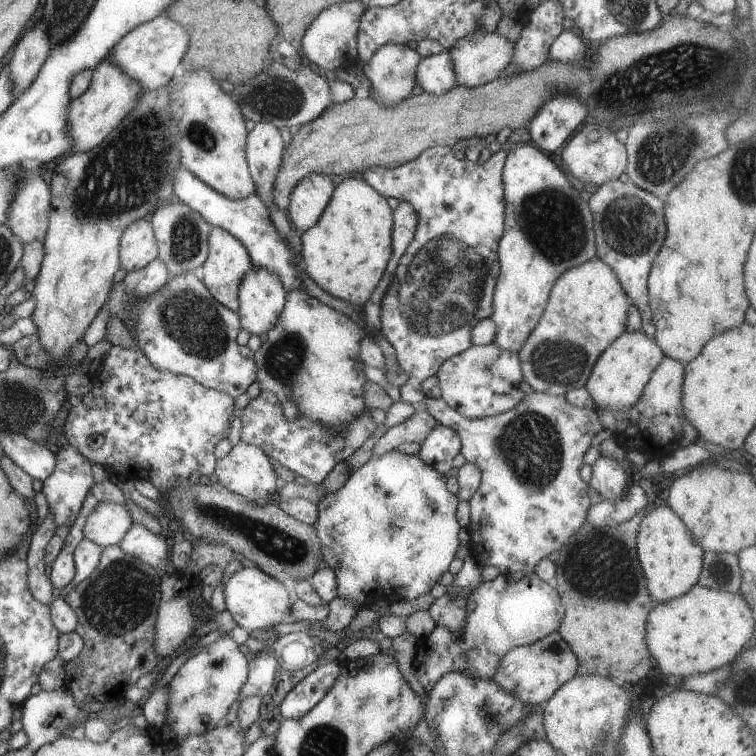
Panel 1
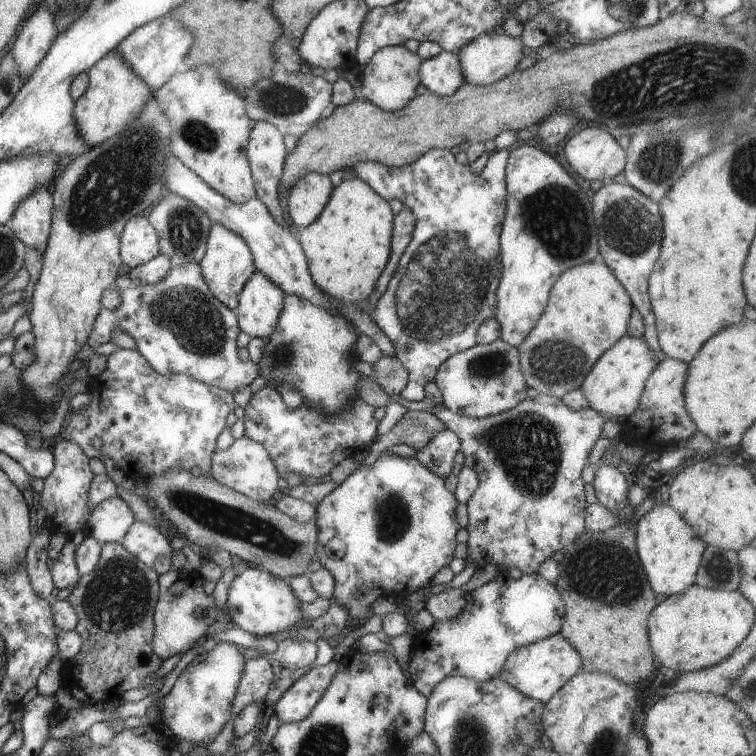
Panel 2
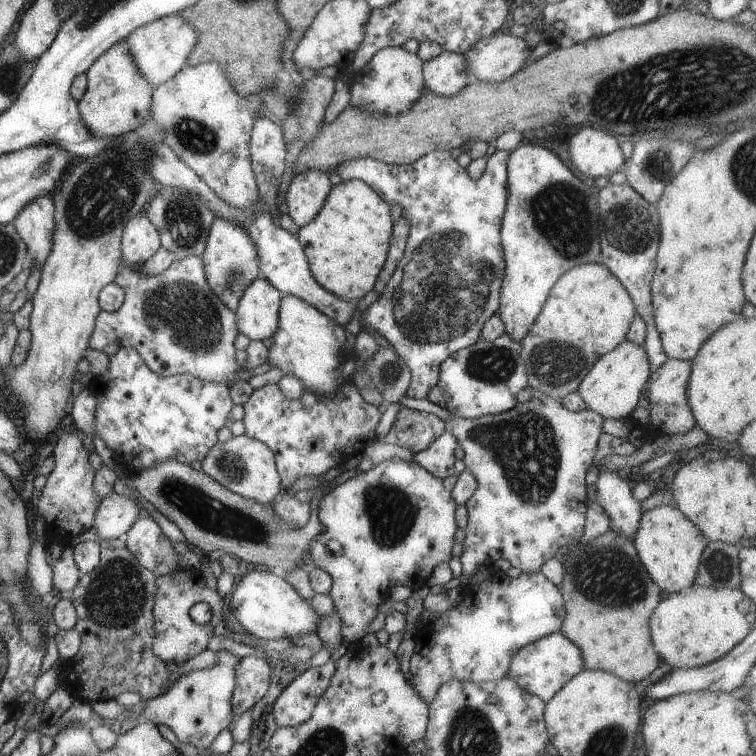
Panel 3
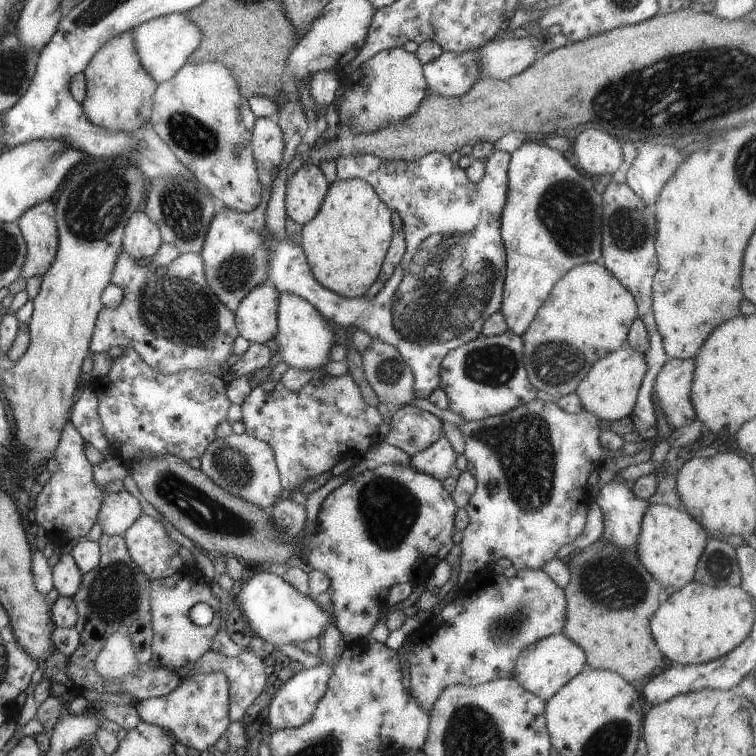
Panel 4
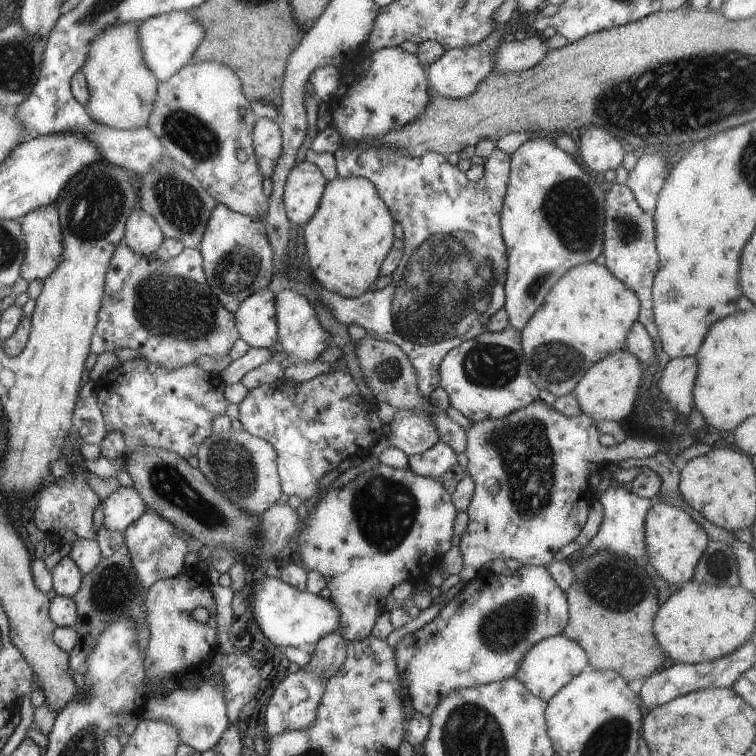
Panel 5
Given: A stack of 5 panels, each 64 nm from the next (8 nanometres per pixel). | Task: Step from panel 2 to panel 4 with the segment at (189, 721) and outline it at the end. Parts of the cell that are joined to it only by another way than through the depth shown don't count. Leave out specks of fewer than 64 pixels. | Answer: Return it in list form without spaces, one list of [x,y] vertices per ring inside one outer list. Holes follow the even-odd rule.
[[[222,671],[193,673],[182,678],[181,683],[167,695],[137,700],[134,704],[142,721],[158,725],[187,748],[213,752],[214,744],[232,722],[229,717],[230,681]]]

